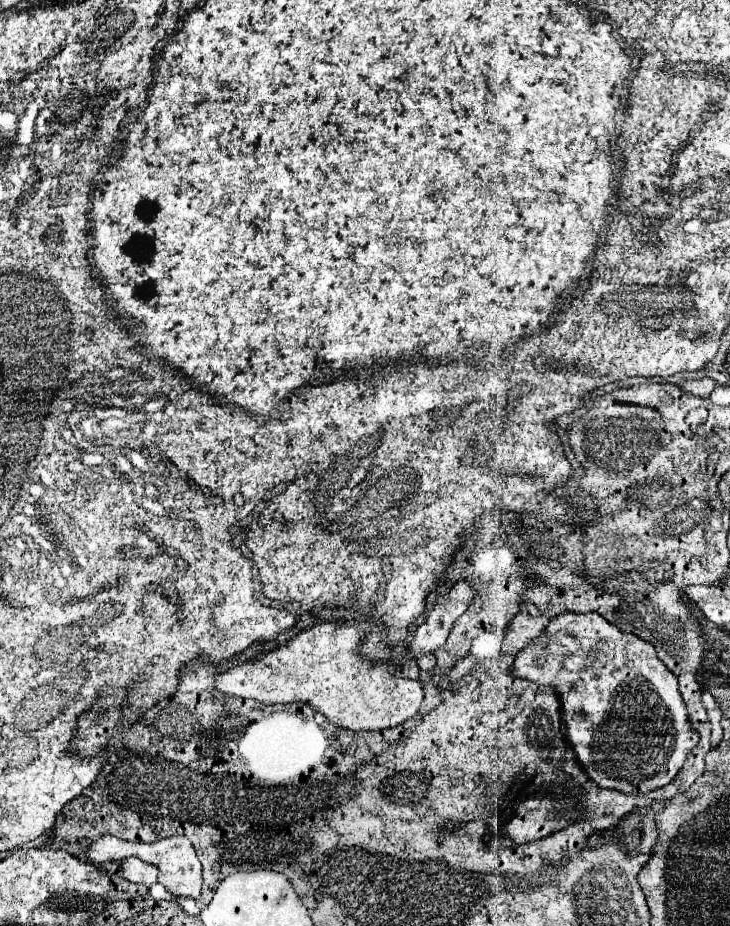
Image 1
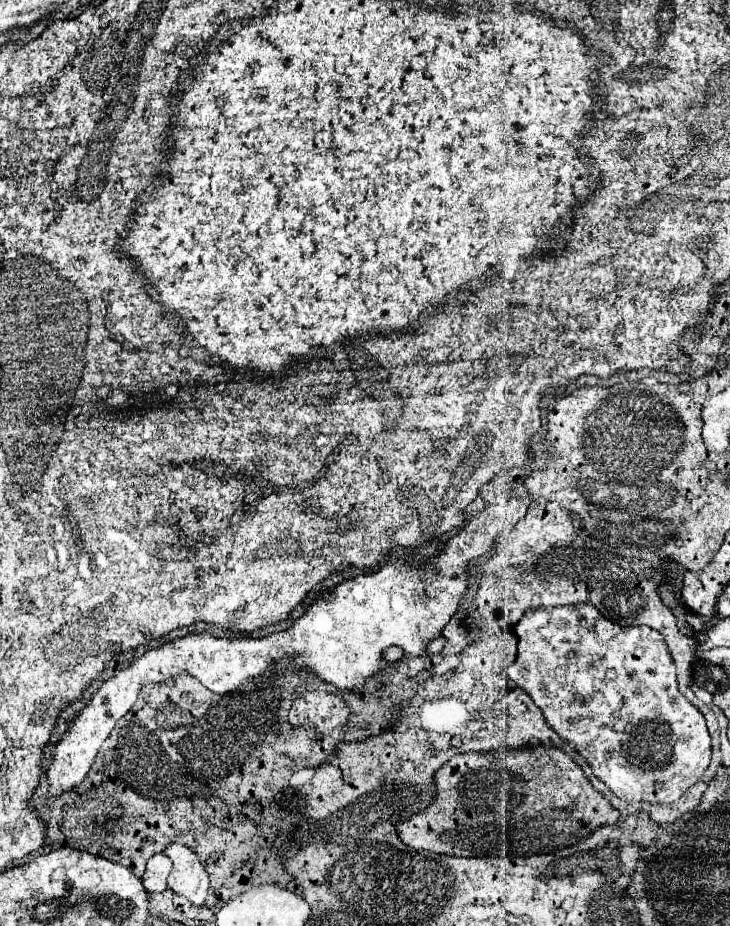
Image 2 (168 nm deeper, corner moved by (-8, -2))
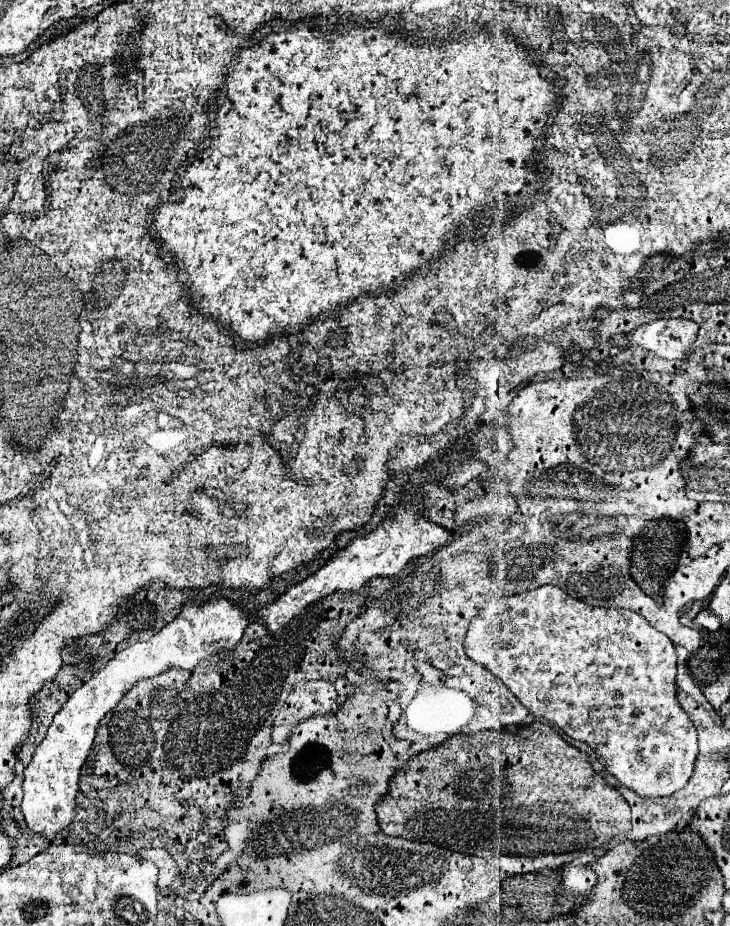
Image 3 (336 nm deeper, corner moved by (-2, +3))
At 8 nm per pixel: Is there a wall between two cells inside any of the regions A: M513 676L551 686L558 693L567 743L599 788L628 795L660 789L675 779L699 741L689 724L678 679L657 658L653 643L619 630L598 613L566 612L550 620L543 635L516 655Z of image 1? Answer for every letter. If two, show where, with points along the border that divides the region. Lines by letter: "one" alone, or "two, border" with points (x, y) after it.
A: one

